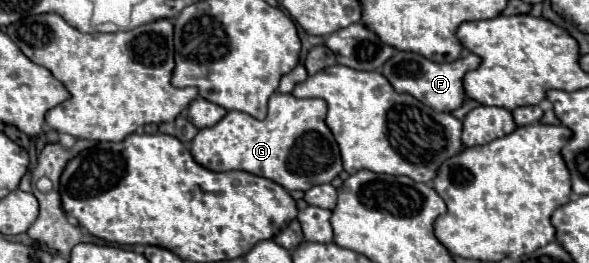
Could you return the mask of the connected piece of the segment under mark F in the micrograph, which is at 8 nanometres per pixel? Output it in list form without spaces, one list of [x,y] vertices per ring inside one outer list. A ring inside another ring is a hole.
[[[394,50],[394,54],[390,56],[390,62],[386,62],[386,66],[382,66],[380,74],[394,86],[394,90],[410,94],[414,98],[418,98],[422,104],[438,110],[438,112],[452,112],[456,108],[460,108],[462,100],[464,100],[464,90],[462,90],[462,76],[468,70],[478,68],[480,58],[476,54],[462,54],[458,60],[454,62],[432,62],[426,60],[420,54],[414,52],[400,52]]]

